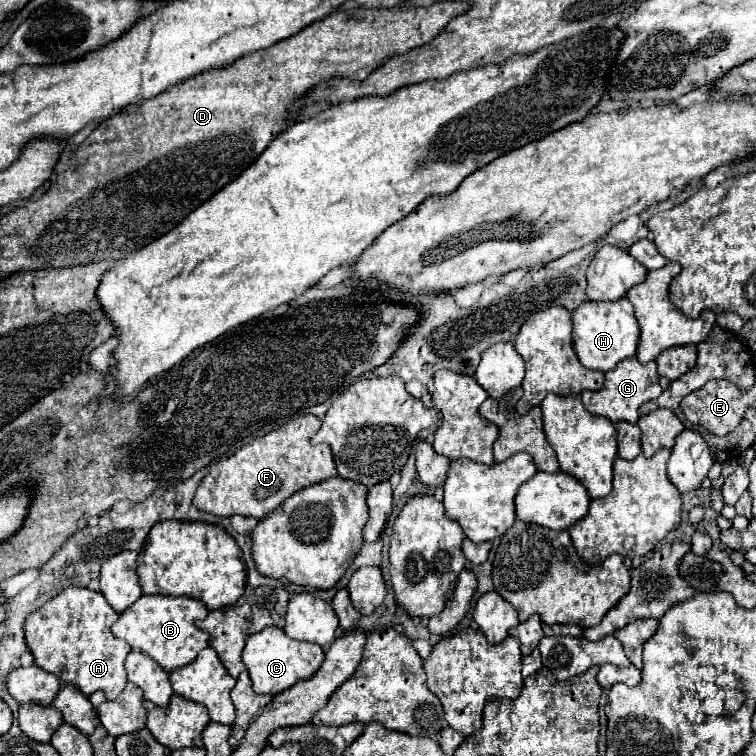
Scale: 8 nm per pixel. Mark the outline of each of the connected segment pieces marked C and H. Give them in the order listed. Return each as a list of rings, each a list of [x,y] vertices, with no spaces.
[[[278,626],[264,628],[256,634],[250,634],[246,640],[246,648],[242,652],[242,660],[246,664],[246,670],[252,678],[252,688],[258,694],[280,694],[288,688],[292,688],[300,680],[308,680],[316,674],[316,670],[324,662],[324,650],[322,646],[314,642],[298,642],[286,636],[286,632]]]
[[[620,298],[616,302],[584,302],[572,312],[572,320],[574,320],[574,350],[580,362],[590,370],[600,372],[614,370],[618,362],[634,356],[638,350],[640,326],[628,298]]]

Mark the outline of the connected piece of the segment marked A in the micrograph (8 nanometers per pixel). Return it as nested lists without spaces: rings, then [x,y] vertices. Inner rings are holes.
[[[70,586],[28,616],[24,624],[26,644],[36,664],[56,674],[60,682],[74,684],[86,696],[104,690],[108,700],[116,700],[126,686],[124,660],[130,652],[130,646],[110,632],[116,618],[118,614],[100,592]]]

